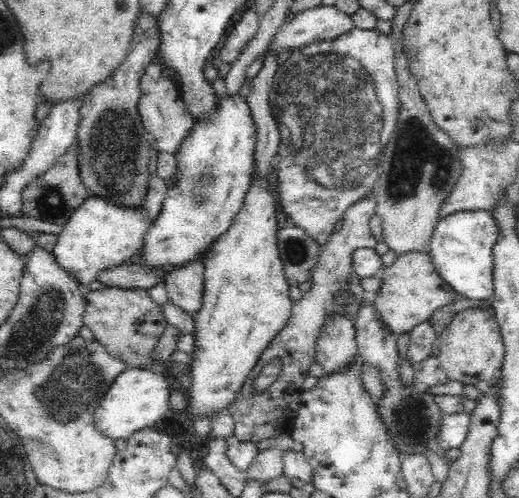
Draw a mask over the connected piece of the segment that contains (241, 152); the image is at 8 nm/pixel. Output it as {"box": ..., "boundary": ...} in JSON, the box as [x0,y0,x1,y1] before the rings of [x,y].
{"box":[134,96,255,278],"boundary":[[[240,96],[232,99],[220,97],[219,106],[208,119],[200,119],[190,129],[188,136],[179,146],[176,159],[178,175],[167,186],[167,196],[158,218],[150,224],[144,234],[144,244],[134,261],[146,266],[152,265],[166,278],[172,269],[185,265],[202,253],[208,252],[213,240],[224,234],[238,211],[242,208],[245,192],[249,189],[254,166],[255,128],[246,100]]]}

